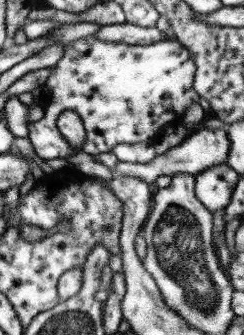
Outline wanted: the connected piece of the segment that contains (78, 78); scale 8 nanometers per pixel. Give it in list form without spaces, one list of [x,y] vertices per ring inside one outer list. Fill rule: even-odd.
[[[80,38],[71,43],[65,44],[64,50],[65,53],[62,55],[62,58],[51,67],[52,72],[47,78],[44,85],[48,85],[50,91],[47,93],[47,96],[44,98],[45,113],[44,116],[36,122],[28,124],[29,134],[28,137],[30,142],[34,147],[34,151],[39,158],[43,160],[48,159],[57,159],[57,158],[66,158],[69,155],[75,155],[80,151],[89,153],[91,155],[97,155],[99,153],[105,153],[106,151],[112,151],[112,149],[119,144],[136,144],[136,143],[154,143],[158,139],[158,136],[161,134],[161,131],[164,127],[167,127],[170,124],[175,124],[181,121],[184,113],[192,106],[194,101],[199,101],[200,95],[193,89],[193,82],[195,77],[195,72],[197,66],[195,65],[194,59],[192,58],[192,53],[183,47],[177,39],[168,39],[153,43],[151,45],[127,45],[125,43],[111,43],[107,41],[97,40],[97,38]],[[65,109],[71,109],[77,112],[84,123],[84,128],[86,129],[86,140],[83,144],[82,149],[73,149],[70,147],[69,142],[58,132],[56,126],[56,119],[58,115]]]

